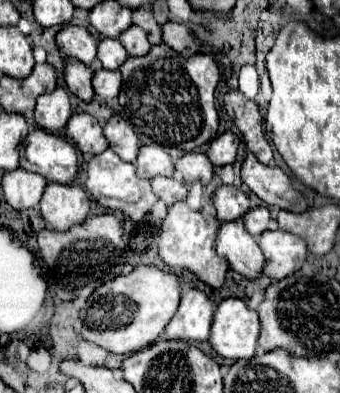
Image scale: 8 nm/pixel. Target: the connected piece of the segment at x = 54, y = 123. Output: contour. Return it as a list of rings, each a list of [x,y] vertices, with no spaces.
[[[56,87],[54,91],[38,97],[38,103],[34,109],[34,119],[42,129],[56,133],[58,129],[66,127],[70,115],[72,115],[70,99],[62,87]]]

